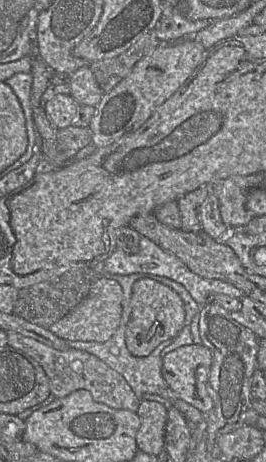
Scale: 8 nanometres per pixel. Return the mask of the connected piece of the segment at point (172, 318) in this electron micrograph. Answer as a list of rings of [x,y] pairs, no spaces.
[[[143,278],[133,284],[131,307],[125,341],[129,352],[136,357],[147,357],[162,342],[175,339],[184,327],[183,300],[170,287],[155,280]]]

